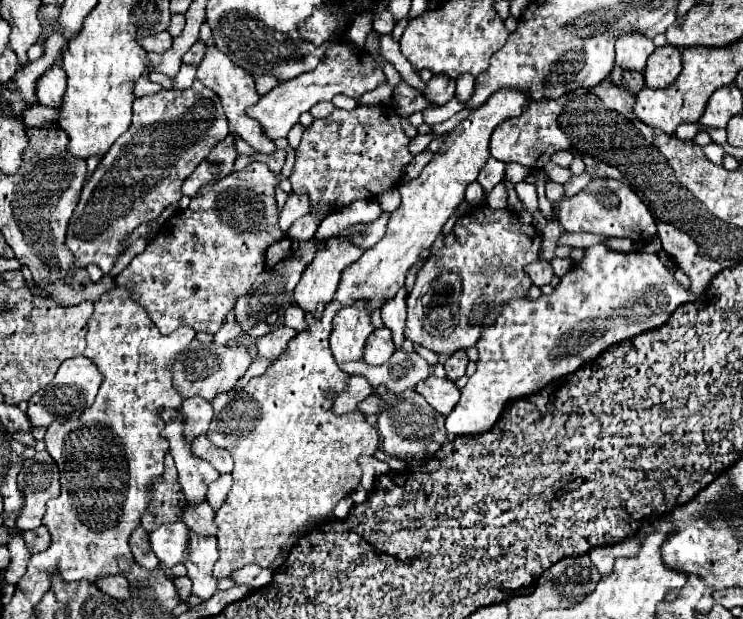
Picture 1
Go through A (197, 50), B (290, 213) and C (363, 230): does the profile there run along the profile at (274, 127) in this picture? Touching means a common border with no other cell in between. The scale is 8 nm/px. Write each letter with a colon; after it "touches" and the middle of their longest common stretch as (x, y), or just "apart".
A: apart
B: apart
C: apart

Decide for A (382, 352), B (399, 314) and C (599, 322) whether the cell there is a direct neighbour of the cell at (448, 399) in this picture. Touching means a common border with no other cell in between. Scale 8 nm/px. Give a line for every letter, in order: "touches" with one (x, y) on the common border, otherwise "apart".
A: apart
B: apart
C: touches (456, 404)

